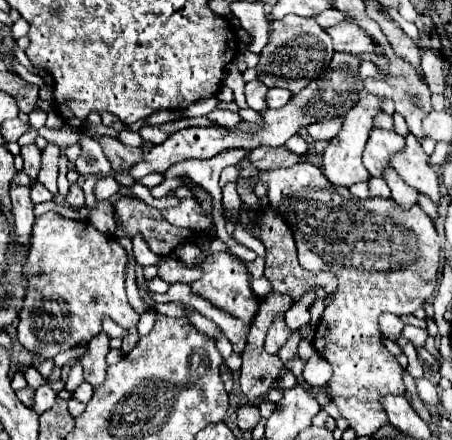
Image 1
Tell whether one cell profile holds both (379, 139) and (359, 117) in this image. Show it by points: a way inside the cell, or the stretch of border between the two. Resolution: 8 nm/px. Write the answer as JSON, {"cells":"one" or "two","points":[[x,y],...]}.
{"cells":"two","points":[[373,127],[370,137],[368,138],[368,143],[366,144],[363,153],[364,166],[368,169],[368,172],[370,172],[370,174],[373,177]]}

